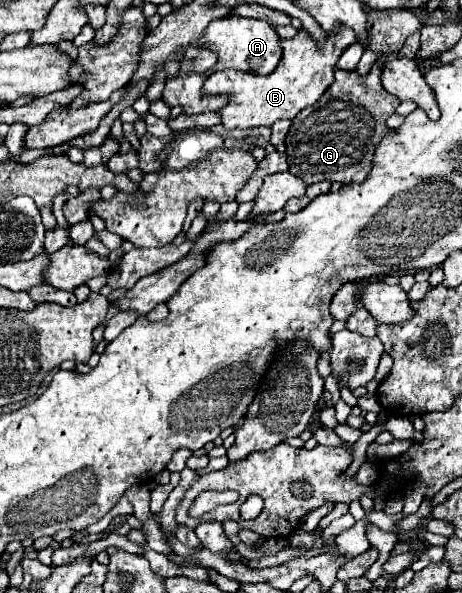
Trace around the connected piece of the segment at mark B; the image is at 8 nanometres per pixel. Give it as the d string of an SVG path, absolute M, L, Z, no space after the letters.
M339 27L335 35L329 33L327 43L315 43L305 31L299 29L299 33L293 39L281 39L283 47L283 59L277 65L277 69L267 75L249 75L241 71L215 71L207 77L203 85L205 95L227 95L227 105L219 109L221 125L231 129L253 129L253 127L271 127L279 119L293 119L303 107L315 103L325 89L333 83L333 71L335 63L341 57L341 53L355 43L355 33L347 31L347 27Z

